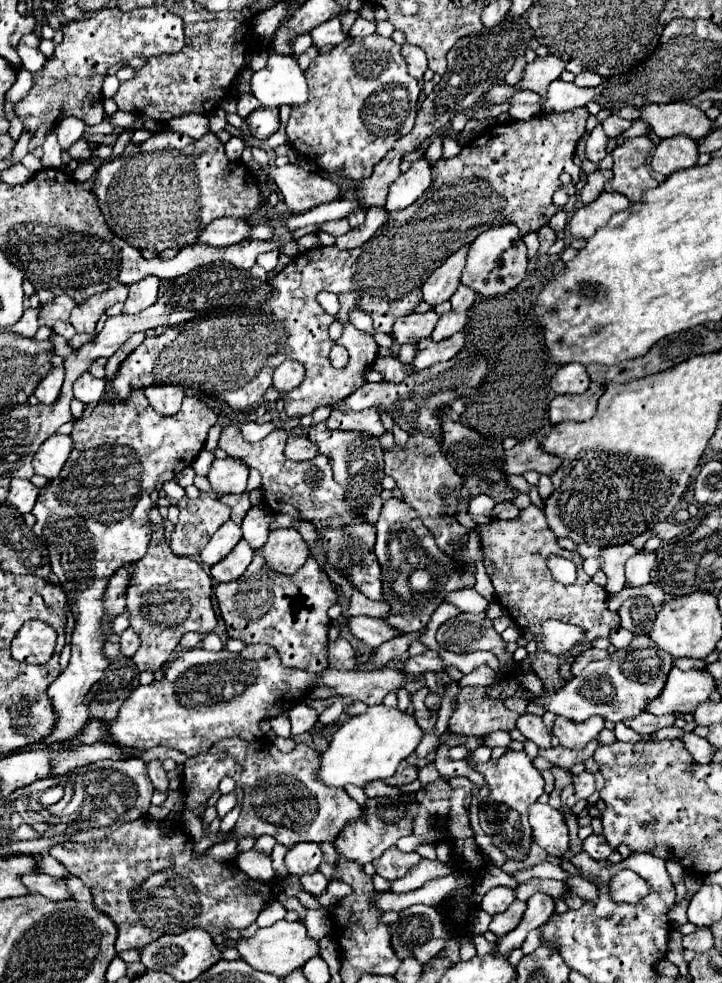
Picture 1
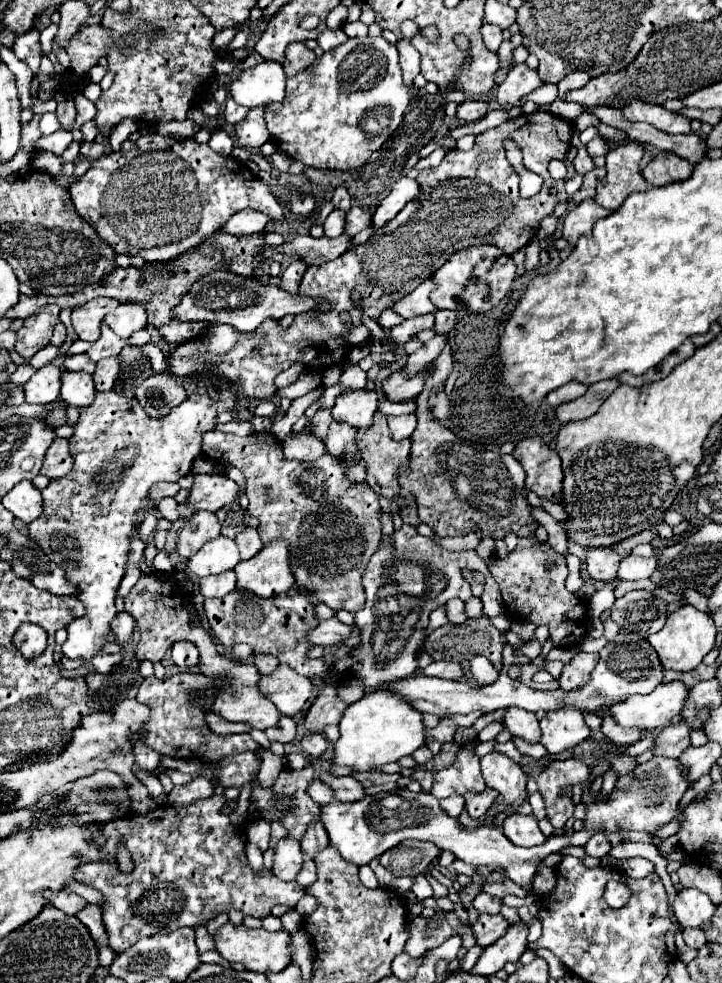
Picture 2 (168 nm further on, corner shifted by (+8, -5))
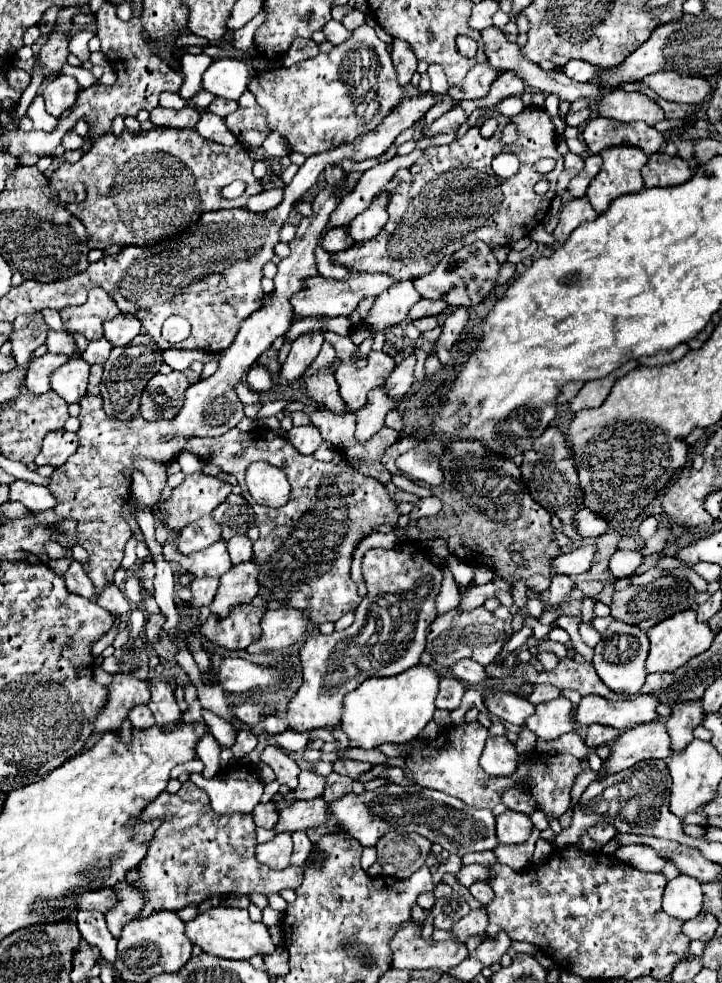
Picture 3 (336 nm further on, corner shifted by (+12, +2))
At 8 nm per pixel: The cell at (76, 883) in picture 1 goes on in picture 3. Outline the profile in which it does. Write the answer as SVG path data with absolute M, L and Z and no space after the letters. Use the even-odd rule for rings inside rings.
M77 912L75 916L77 920L77 928L81 932L81 936L95 948L101 950L101 956L107 962L113 962L117 956L117 940L109 934L107 924L105 924L105 916L103 914L95 914L95 912Z

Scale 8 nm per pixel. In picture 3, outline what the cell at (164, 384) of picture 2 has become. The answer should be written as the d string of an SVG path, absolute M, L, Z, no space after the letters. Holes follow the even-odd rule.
M171 372L167 376L155 374L141 394L141 416L149 422L175 418L183 408L185 390L189 386L191 384L183 372Z

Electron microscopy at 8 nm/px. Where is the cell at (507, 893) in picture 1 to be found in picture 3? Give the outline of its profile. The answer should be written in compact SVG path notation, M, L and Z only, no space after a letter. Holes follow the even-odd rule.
M475 882L471 888L469 888L469 892L471 892L471 896L475 898L475 900L479 900L481 904L489 904L491 902L491 898L493 898L493 890L491 890L491 886L487 884L487 882Z

